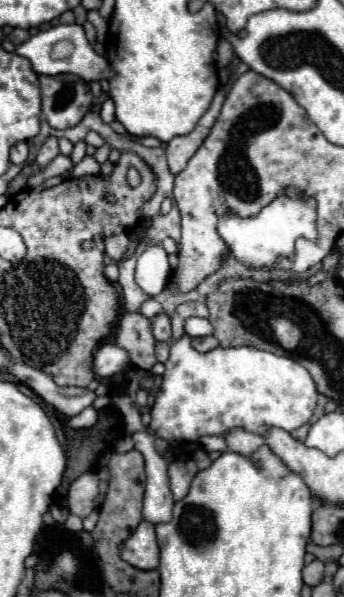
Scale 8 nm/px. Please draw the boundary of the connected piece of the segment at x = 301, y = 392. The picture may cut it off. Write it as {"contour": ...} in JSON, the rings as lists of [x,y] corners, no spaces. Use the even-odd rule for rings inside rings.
{"contour":[[[189,336],[173,342],[171,356],[165,362],[163,384],[151,408],[151,432],[133,434],[135,448],[143,454],[147,472],[143,518],[153,524],[169,522],[175,504],[169,488],[169,464],[157,450],[157,440],[167,440],[169,444],[197,442],[201,436],[225,436],[235,428],[261,436],[269,434],[271,428],[291,432],[309,422],[317,396],[317,386],[309,372],[287,356],[251,346],[217,346],[201,354],[191,348]]]}

